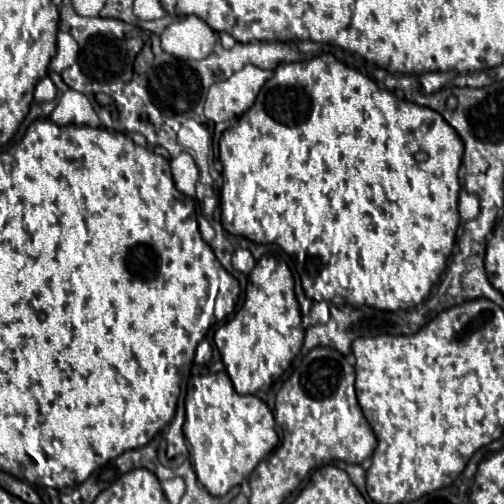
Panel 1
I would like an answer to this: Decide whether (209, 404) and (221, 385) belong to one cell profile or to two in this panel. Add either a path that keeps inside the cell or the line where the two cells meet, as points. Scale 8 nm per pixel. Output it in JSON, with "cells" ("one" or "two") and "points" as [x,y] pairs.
{"cells":"one","points":[[216,395]]}

